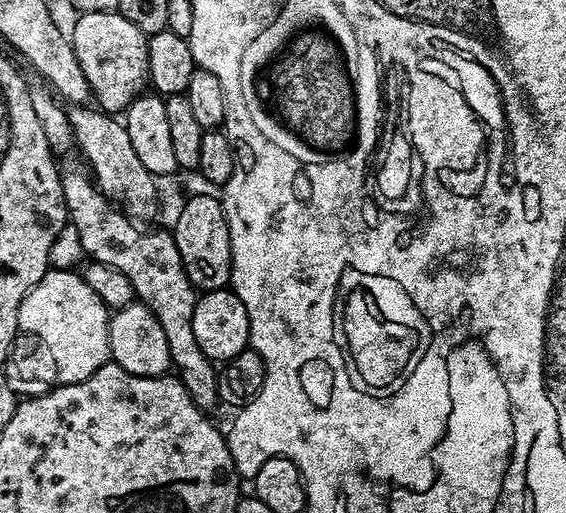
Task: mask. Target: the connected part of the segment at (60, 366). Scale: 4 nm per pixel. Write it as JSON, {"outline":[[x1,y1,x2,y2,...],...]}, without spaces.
{"outline":[[48,268,46,275,28,291,19,308,19,327,24,333,40,336,52,353,54,376,64,385,89,379,93,371,108,364,109,310,97,299,97,291,78,272]]}

